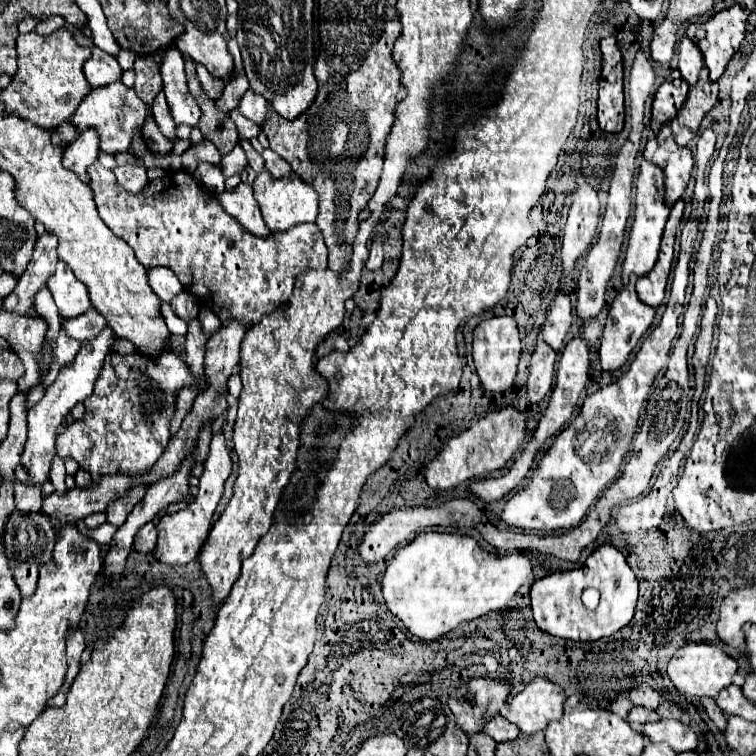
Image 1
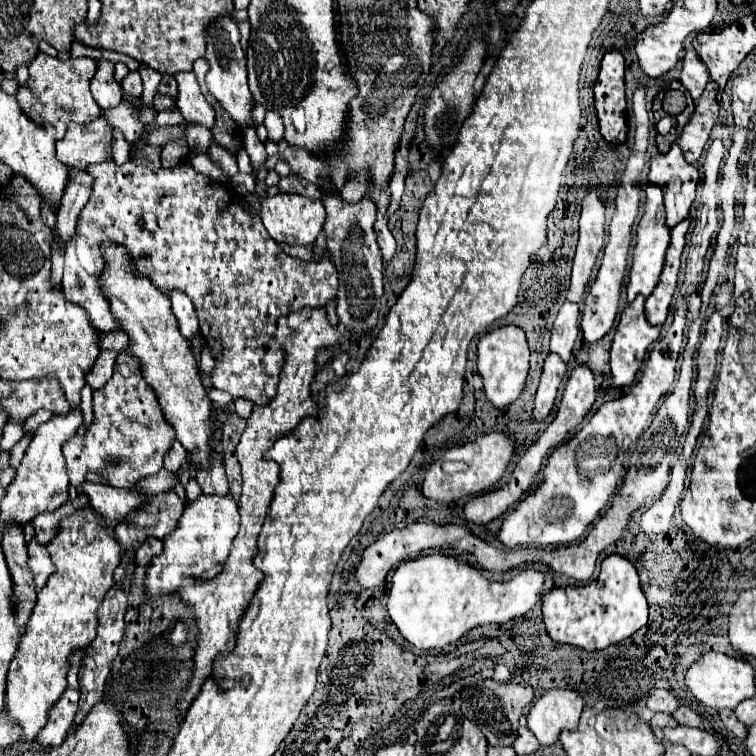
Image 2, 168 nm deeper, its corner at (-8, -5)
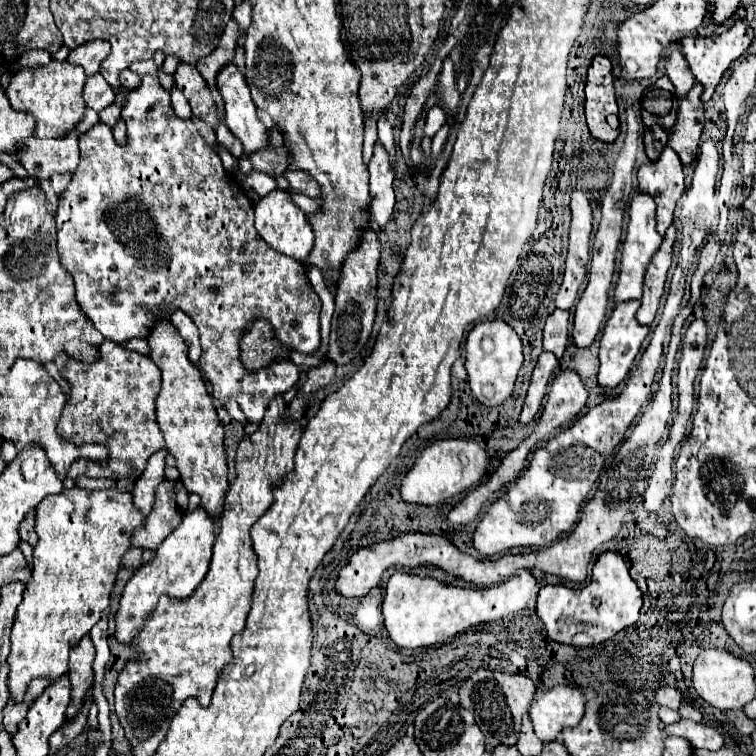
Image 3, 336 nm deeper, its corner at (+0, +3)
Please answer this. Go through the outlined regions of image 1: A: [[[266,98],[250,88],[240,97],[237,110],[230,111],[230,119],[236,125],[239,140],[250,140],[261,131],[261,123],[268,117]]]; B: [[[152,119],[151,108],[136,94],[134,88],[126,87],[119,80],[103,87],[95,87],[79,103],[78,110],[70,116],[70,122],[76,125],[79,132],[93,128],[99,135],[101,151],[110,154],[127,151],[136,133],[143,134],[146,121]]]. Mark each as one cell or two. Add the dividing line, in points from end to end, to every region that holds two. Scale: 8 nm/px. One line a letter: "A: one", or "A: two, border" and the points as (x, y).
A: two, border (237, 110), (248, 118), (259, 126)
B: one

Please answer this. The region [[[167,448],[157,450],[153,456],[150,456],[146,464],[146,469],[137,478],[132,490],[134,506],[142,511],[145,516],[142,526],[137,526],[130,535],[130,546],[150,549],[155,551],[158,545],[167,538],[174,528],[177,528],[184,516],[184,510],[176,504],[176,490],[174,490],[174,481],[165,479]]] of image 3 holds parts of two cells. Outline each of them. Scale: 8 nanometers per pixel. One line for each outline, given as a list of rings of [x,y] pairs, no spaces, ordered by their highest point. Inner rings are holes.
[[[167,448],[157,450],[150,456],[146,464],[146,469],[137,478],[132,490],[134,506],[142,511],[142,515],[148,517],[148,513],[154,507],[155,495],[162,481],[165,480]]]
[[[165,479],[157,489],[154,507],[145,517],[142,526],[137,526],[130,535],[130,546],[155,551],[158,545],[177,528],[184,510],[176,504],[174,481]]]

